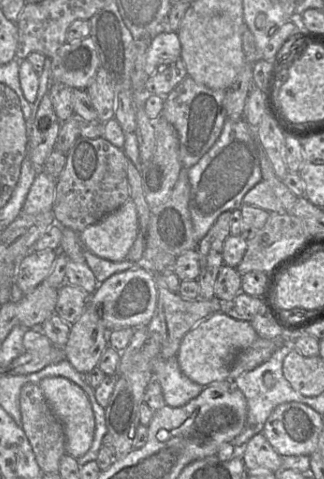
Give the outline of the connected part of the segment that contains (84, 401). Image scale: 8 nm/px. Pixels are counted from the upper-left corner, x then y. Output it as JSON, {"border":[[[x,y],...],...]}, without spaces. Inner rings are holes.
{"border":[[[62,376],[43,378],[38,386],[53,413],[63,425],[66,435],[66,453],[75,459],[83,456],[91,447],[95,432],[95,417],[87,395],[78,385]]]}

